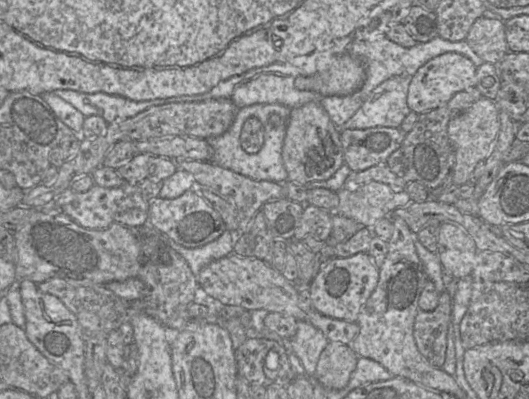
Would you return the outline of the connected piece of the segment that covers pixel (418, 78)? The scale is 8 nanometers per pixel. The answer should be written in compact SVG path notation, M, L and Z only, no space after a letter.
M447 52L429 60L410 78L407 94L410 111L424 114L442 107L458 92L475 90L476 69L468 57L456 52Z

